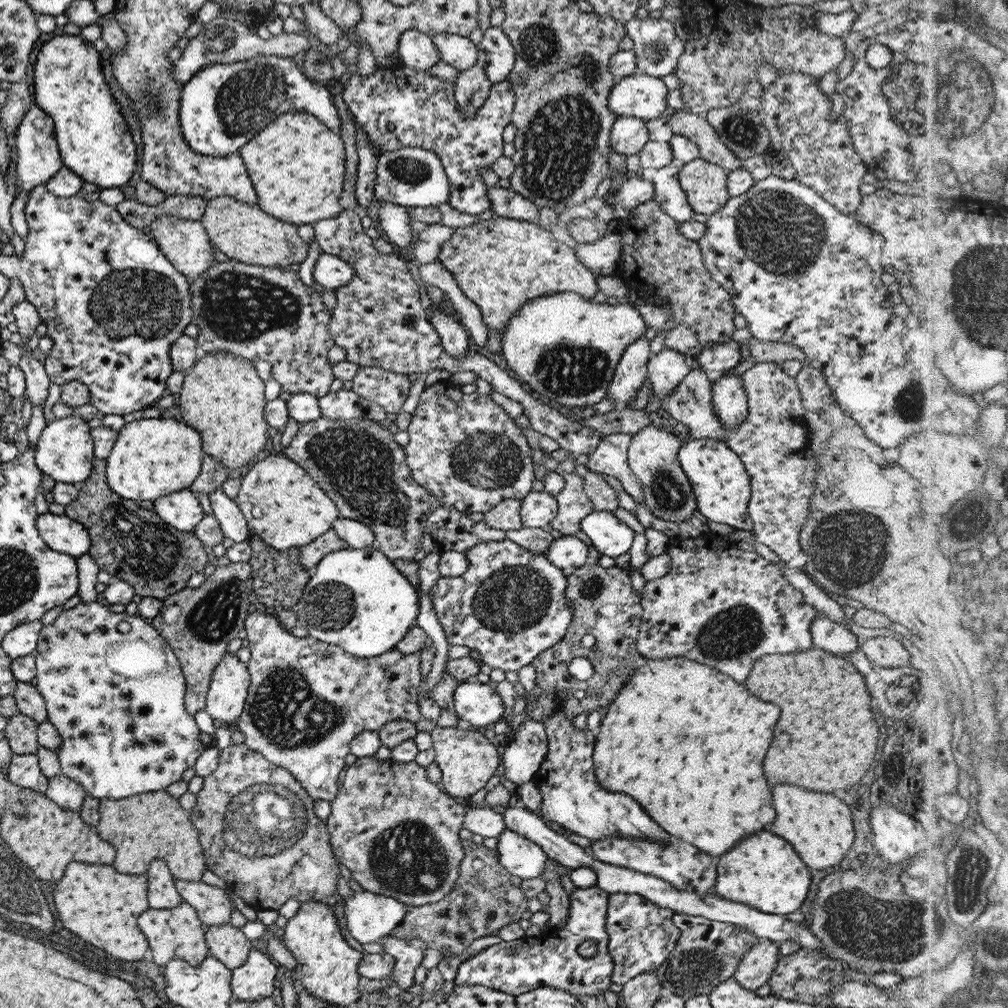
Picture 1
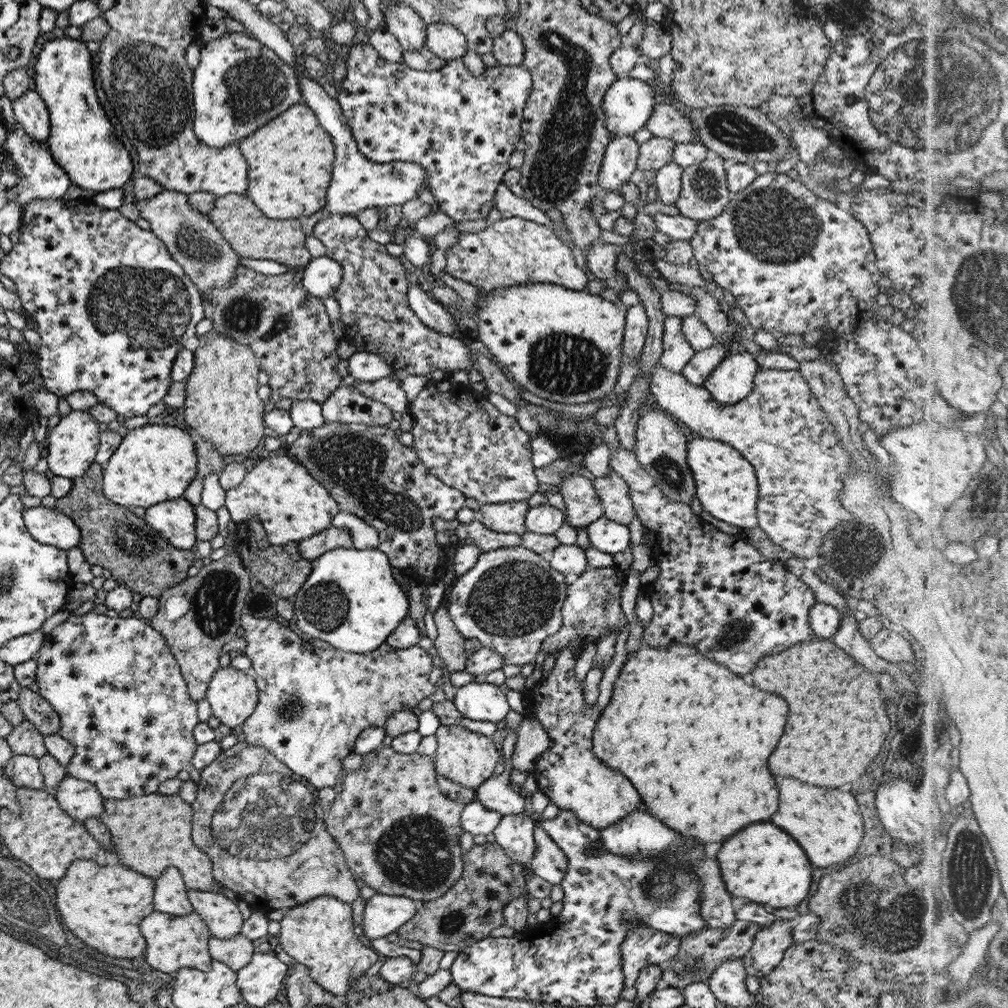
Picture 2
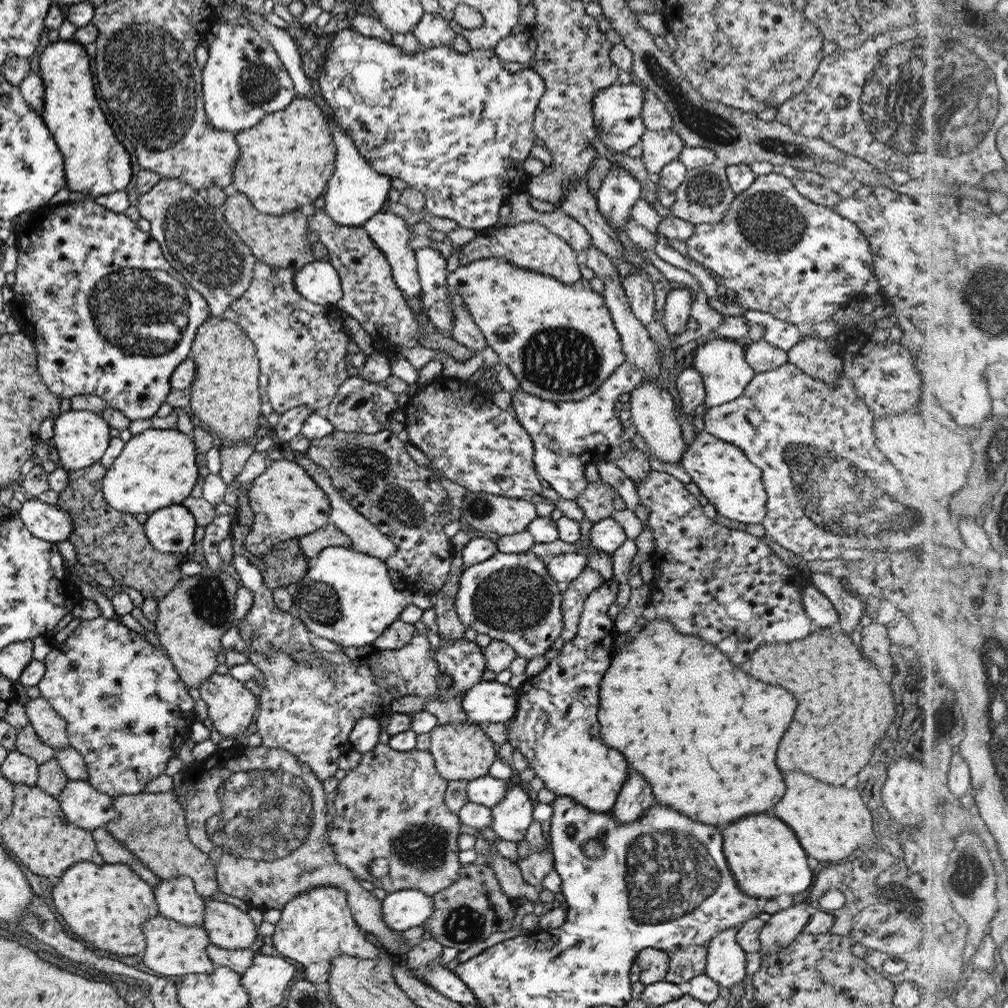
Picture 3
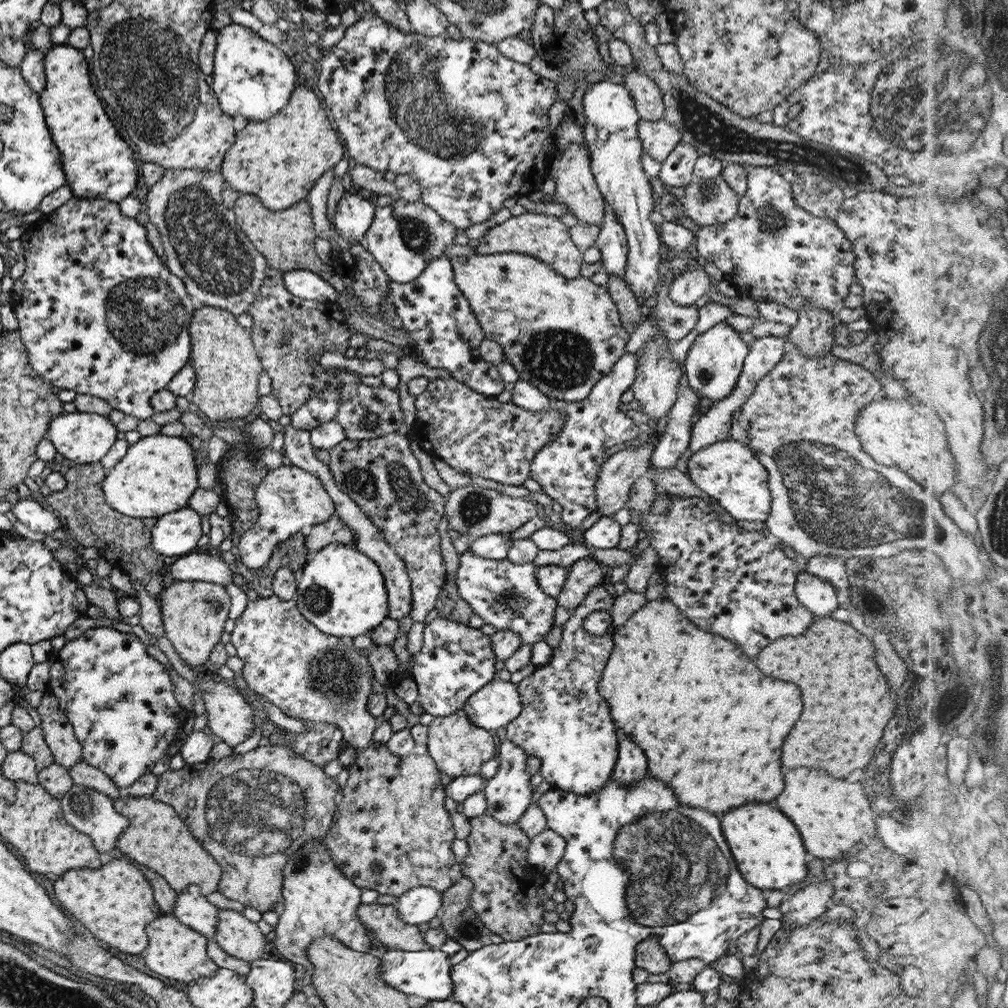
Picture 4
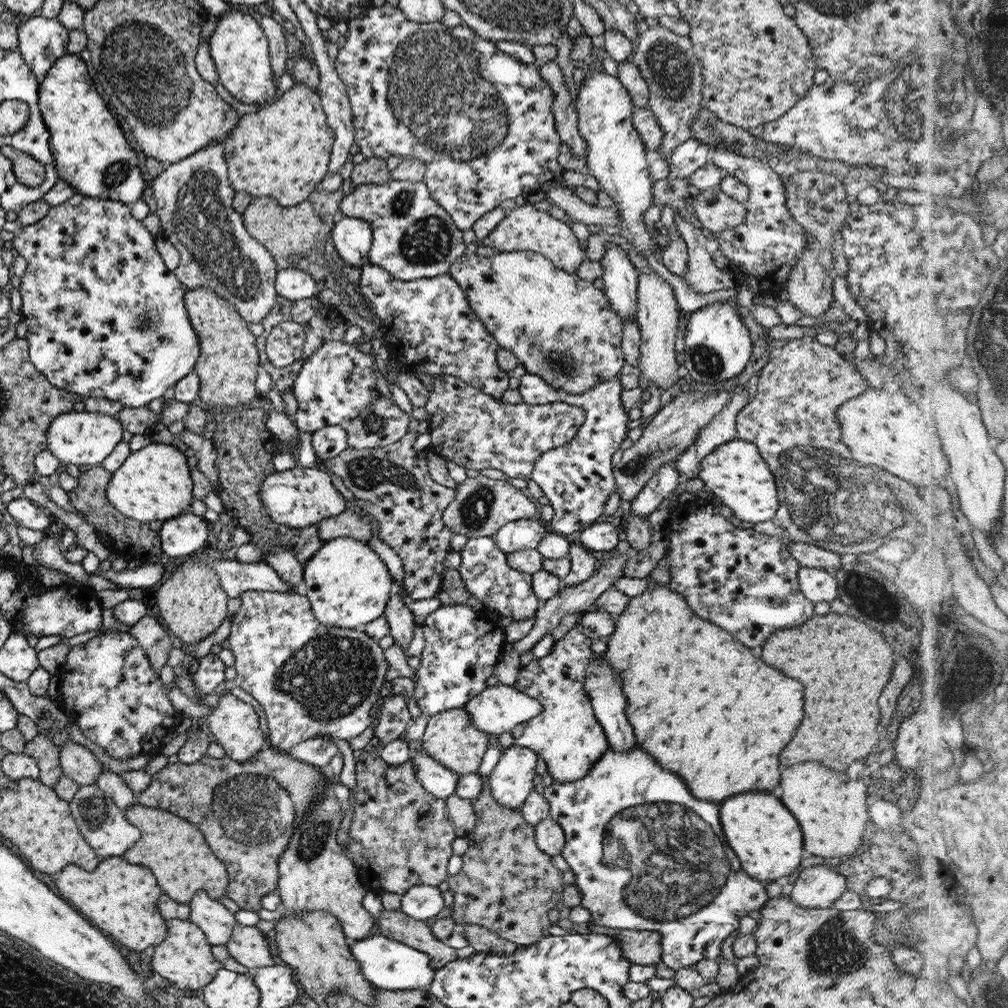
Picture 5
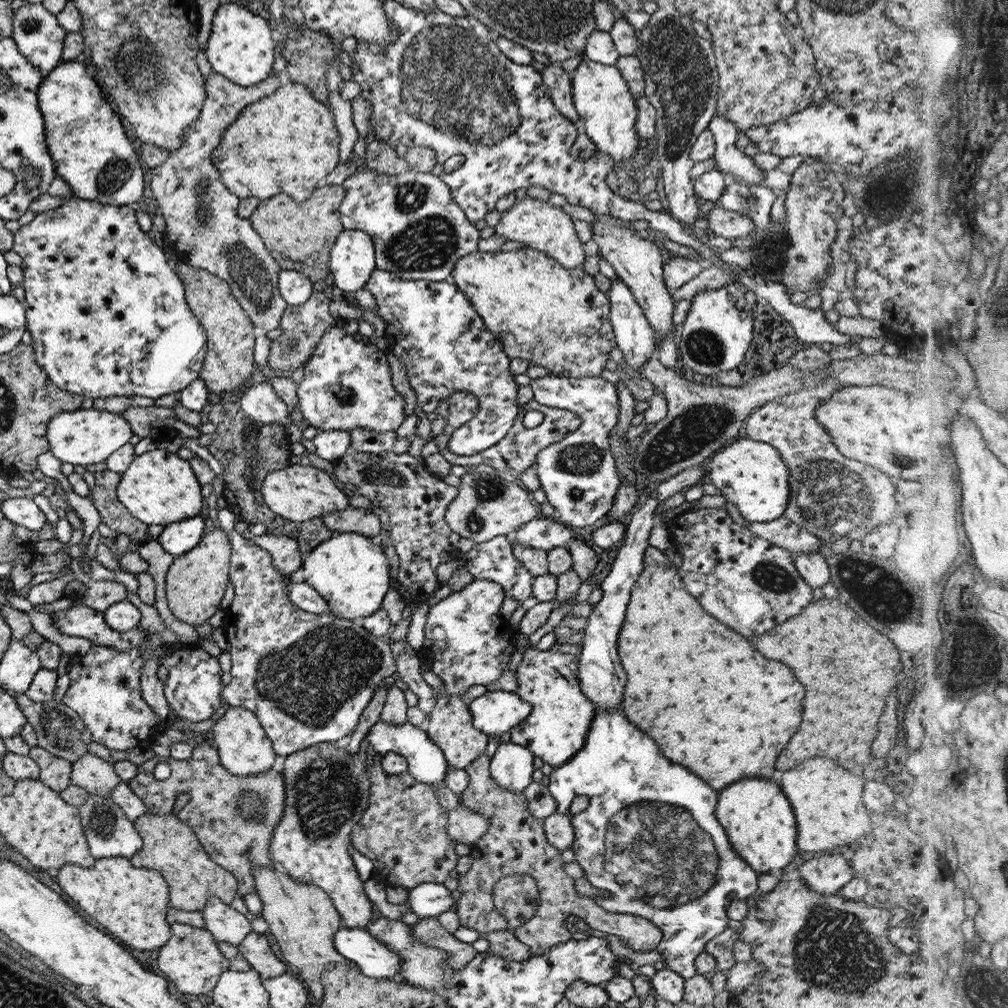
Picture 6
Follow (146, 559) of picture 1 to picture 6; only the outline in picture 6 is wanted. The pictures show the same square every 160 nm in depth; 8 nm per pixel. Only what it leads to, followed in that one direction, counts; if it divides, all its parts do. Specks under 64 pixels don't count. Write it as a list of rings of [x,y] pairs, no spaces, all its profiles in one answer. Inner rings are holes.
[[[101,470],[93,473],[94,488],[92,498],[89,500],[96,508],[101,522],[106,524],[111,530],[115,530],[117,535],[127,534],[129,540],[134,540],[138,544],[144,544],[151,541],[147,536],[147,525],[137,520],[129,511],[119,502],[115,488],[121,476],[117,472]]]

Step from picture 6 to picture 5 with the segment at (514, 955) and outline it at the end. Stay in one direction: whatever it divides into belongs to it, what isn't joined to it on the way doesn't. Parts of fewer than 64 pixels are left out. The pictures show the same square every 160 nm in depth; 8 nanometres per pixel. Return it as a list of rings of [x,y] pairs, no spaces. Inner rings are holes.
[[[461,924],[456,926],[455,931],[461,933],[467,939],[467,946],[471,946],[476,952],[492,953],[497,951],[501,955],[509,955],[517,948],[517,945],[476,925]]]

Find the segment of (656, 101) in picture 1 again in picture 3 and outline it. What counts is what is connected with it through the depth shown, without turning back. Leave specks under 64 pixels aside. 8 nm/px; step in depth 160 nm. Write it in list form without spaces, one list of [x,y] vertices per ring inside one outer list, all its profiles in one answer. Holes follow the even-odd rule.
[[[633,80],[627,84],[615,82],[611,86],[598,90],[593,95],[591,110],[596,139],[607,146],[609,150],[613,152],[626,152],[627,148],[631,148],[633,144],[639,143],[640,136],[645,130],[640,117],[644,92],[643,86]]]

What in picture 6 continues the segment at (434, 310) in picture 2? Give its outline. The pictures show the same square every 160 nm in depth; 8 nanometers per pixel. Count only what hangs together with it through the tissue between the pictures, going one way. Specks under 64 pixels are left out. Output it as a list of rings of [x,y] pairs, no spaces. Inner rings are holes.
[[[364,168],[345,178],[342,187],[345,191],[339,206],[342,228],[360,230],[370,236],[377,270],[386,270],[401,279],[441,282],[449,276],[458,258],[477,250],[479,230],[453,202],[446,184],[430,172],[405,171],[382,175]]]

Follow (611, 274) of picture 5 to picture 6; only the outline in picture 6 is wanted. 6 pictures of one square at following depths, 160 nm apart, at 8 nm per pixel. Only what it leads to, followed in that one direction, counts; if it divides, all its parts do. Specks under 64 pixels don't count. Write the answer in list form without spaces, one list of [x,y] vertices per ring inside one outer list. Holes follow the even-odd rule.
[[[610,280],[611,287],[606,294],[610,304],[609,322],[614,332],[614,341],[616,347],[619,348],[623,355],[623,360],[633,371],[633,378],[641,378],[643,376],[640,366],[646,361],[655,360],[656,340],[654,339],[653,329],[647,322],[641,307],[635,302],[631,291],[622,283],[622,280]]]

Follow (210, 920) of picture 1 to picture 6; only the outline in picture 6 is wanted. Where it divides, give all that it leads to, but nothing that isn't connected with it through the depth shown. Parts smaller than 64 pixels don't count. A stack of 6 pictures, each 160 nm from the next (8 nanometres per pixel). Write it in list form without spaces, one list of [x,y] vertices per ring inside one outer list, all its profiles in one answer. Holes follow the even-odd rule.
[[[250,932],[236,948],[262,980],[275,978],[286,972],[287,966],[275,958],[264,933]]]

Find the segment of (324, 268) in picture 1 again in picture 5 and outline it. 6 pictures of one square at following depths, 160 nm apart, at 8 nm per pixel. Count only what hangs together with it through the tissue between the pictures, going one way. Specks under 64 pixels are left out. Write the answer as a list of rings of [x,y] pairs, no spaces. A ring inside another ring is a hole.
[[[278,269],[274,280],[277,295],[297,301],[317,296],[318,288],[310,274],[297,269]]]

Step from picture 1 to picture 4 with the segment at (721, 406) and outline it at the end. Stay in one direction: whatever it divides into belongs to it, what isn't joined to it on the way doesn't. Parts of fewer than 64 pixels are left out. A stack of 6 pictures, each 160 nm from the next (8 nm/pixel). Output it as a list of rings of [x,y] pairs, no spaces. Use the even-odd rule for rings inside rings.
[[[725,321],[712,324],[708,329],[701,331],[701,334],[693,339],[687,349],[687,354],[681,362],[684,384],[695,392],[703,394],[711,402],[719,402],[731,392],[735,381],[741,374],[742,364],[747,353],[747,346],[733,327]]]

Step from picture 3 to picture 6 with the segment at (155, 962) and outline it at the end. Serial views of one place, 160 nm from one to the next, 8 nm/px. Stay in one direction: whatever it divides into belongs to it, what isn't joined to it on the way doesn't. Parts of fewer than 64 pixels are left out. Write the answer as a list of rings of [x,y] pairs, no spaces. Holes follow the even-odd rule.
[[[179,923],[170,926],[169,940],[159,948],[157,954],[157,968],[183,994],[210,994],[219,975],[228,969],[228,960],[219,952],[212,934],[204,928],[193,928],[188,924]]]

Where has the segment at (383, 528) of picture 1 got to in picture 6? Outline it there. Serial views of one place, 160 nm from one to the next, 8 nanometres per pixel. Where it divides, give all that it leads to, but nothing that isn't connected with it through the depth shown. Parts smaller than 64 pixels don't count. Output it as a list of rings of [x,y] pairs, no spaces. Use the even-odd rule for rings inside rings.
[[[345,452],[332,464],[332,474],[343,486],[359,496],[364,496],[371,505],[387,512],[390,525],[389,542],[398,558],[396,582],[398,594],[405,602],[422,600],[437,589],[435,568],[441,562],[457,559],[460,539],[445,522],[444,512],[455,498],[457,488],[449,486],[429,473],[421,458],[409,454],[380,454]]]

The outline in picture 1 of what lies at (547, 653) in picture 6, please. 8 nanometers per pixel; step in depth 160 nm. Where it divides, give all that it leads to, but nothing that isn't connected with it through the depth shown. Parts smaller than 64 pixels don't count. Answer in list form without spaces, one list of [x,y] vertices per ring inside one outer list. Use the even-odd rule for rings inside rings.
[[[567,690],[567,692],[561,692],[558,694],[556,697],[556,707],[553,710],[553,712],[547,716],[547,718],[544,718],[542,720],[544,729],[545,729],[545,734],[547,735],[547,740],[548,740],[548,749],[547,749],[547,754],[545,755],[545,758],[543,759],[543,762],[541,762],[541,766],[537,769],[537,772],[535,776],[532,777],[532,781],[536,784],[536,787],[539,789],[540,795],[541,795],[541,806],[539,810],[537,811],[537,814],[541,816],[547,823],[549,824],[550,822],[556,822],[559,824],[563,829],[569,830],[572,833],[575,833],[579,836],[585,836],[585,838],[589,838],[592,841],[598,841],[604,838],[613,838],[613,837],[631,837],[631,838],[642,838],[642,839],[649,839],[650,841],[657,841],[659,840],[660,843],[668,843],[665,842],[665,838],[669,838],[641,808],[639,808],[639,804],[631,798],[628,794],[625,793],[618,793],[617,791],[610,791],[607,789],[604,789],[599,783],[598,780],[596,779],[596,776],[594,775],[594,770],[592,767],[592,748],[593,748],[593,743],[594,743],[594,736],[593,734],[588,730],[588,729],[583,729],[583,730],[577,730],[574,726],[573,723],[566,717],[566,714],[564,713],[563,710],[563,703],[564,701],[571,697],[573,692]]]

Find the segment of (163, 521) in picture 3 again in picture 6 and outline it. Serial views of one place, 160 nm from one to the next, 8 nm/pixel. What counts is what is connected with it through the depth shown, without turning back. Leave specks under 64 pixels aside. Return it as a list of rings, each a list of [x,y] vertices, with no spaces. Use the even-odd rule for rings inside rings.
[[[196,515],[163,526],[156,542],[174,558],[191,551],[202,538],[204,515]]]

